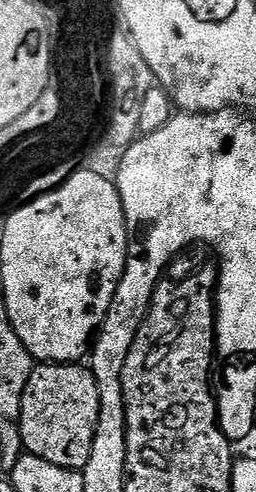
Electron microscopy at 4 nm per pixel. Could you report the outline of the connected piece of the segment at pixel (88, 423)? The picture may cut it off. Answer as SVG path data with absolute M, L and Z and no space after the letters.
M38 363L28 377L28 385L24 389L24 401L20 405L20 417L16 427L22 434L22 443L27 452L44 461L52 461L52 465L60 465L64 469L82 471L88 465L94 448L94 438L98 428L98 418L102 412L98 382L89 366L77 363Z

